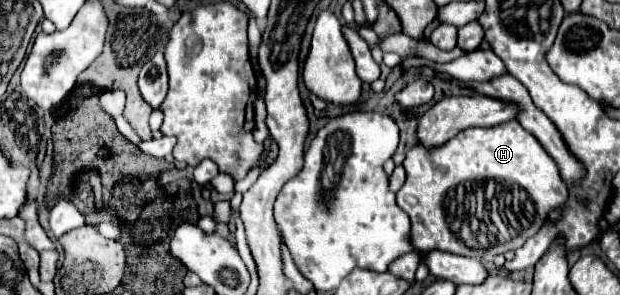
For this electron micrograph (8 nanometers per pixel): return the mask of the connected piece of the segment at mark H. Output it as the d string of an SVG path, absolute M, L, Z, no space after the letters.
M517 120L489 128L467 128L443 146L425 148L423 144L415 144L409 148L403 168L407 182L395 200L411 218L409 240L413 240L419 252L437 248L459 256L483 258L487 252L505 254L507 250L517 250L527 238L541 230L549 212L567 200L567 186L559 176L557 164Z

